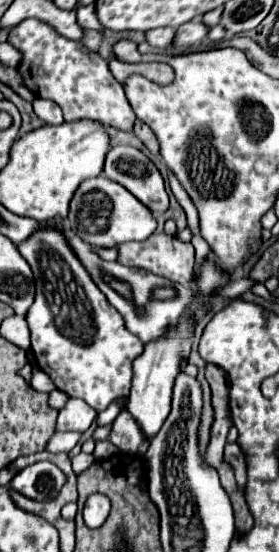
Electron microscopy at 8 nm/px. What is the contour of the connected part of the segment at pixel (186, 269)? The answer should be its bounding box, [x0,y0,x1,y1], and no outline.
[116,233,194,283]

